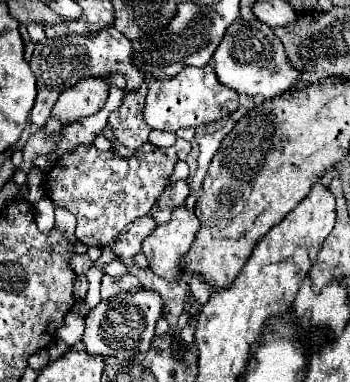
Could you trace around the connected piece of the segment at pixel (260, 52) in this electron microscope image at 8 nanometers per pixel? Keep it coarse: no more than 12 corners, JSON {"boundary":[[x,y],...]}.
{"boundary":[[234,20],[212,58],[218,82],[274,98],[300,72],[260,20]]}

